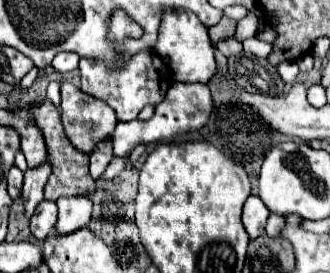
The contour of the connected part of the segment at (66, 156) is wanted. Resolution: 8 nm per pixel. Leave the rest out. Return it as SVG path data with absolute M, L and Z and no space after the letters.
M38 106L30 108L30 114L36 122L36 126L42 130L42 136L46 140L48 148L48 158L52 164L52 174L48 178L48 184L44 188L44 198L56 202L60 196L78 196L78 194L92 194L96 188L94 178L88 172L88 154L76 150L72 142L68 142L62 122L60 122L60 112L42 112Z

